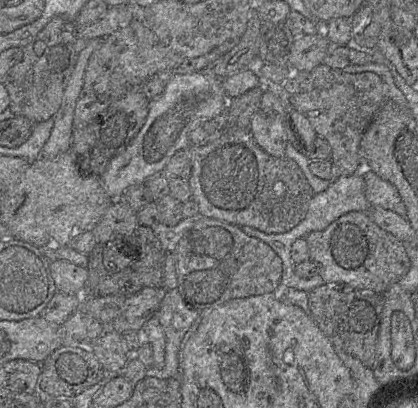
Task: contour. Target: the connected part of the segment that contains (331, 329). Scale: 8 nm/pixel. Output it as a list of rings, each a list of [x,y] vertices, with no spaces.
[[[324,283],[309,292],[310,315],[334,348],[341,348],[369,368],[375,361],[383,305],[383,293],[355,290],[349,286]]]

